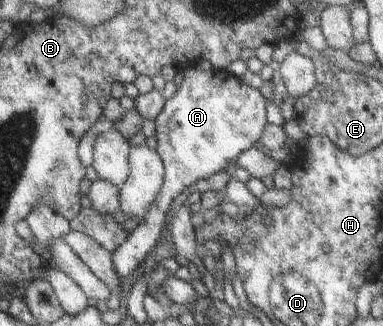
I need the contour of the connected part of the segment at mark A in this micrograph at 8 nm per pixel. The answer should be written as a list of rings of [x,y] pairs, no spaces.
[[[189,65],[181,67],[179,73],[183,78],[177,91],[165,100],[161,111],[152,119],[156,151],[163,165],[161,187],[147,207],[143,221],[111,252],[111,265],[120,284],[155,247],[169,203],[182,196],[189,185],[223,171],[242,151],[258,146],[257,139],[267,123],[266,99],[258,89],[247,87],[226,70],[204,71]]]

